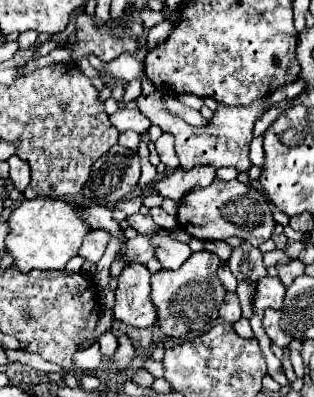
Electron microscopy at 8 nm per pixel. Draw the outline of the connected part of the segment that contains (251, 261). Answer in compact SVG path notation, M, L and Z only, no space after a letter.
M243 243L239 247L235 247L235 251L231 253L231 259L227 261L231 273L237 277L239 285L237 285L237 297L243 309L245 319L253 317L253 299L255 299L255 285L261 277L267 275L267 269L263 265L263 255L257 247L253 247L251 243Z

